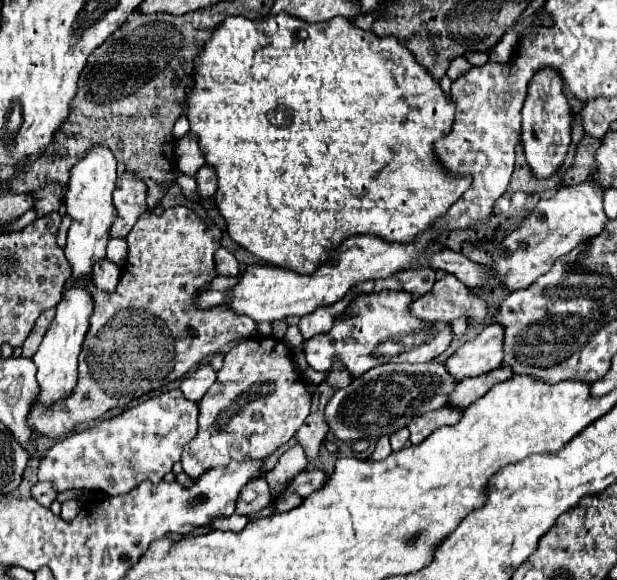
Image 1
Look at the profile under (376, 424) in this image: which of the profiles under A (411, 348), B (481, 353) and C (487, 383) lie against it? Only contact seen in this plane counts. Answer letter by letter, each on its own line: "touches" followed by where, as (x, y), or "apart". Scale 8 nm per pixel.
A: touches (398, 362)
B: touches (448, 369)
C: touches (452, 392)

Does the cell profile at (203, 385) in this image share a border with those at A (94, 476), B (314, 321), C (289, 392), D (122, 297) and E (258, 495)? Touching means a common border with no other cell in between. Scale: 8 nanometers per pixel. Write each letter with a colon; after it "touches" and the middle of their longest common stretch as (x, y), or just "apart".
A: touches (185, 396)
B: apart
C: touches (209, 388)
D: touches (194, 368)
E: apart

